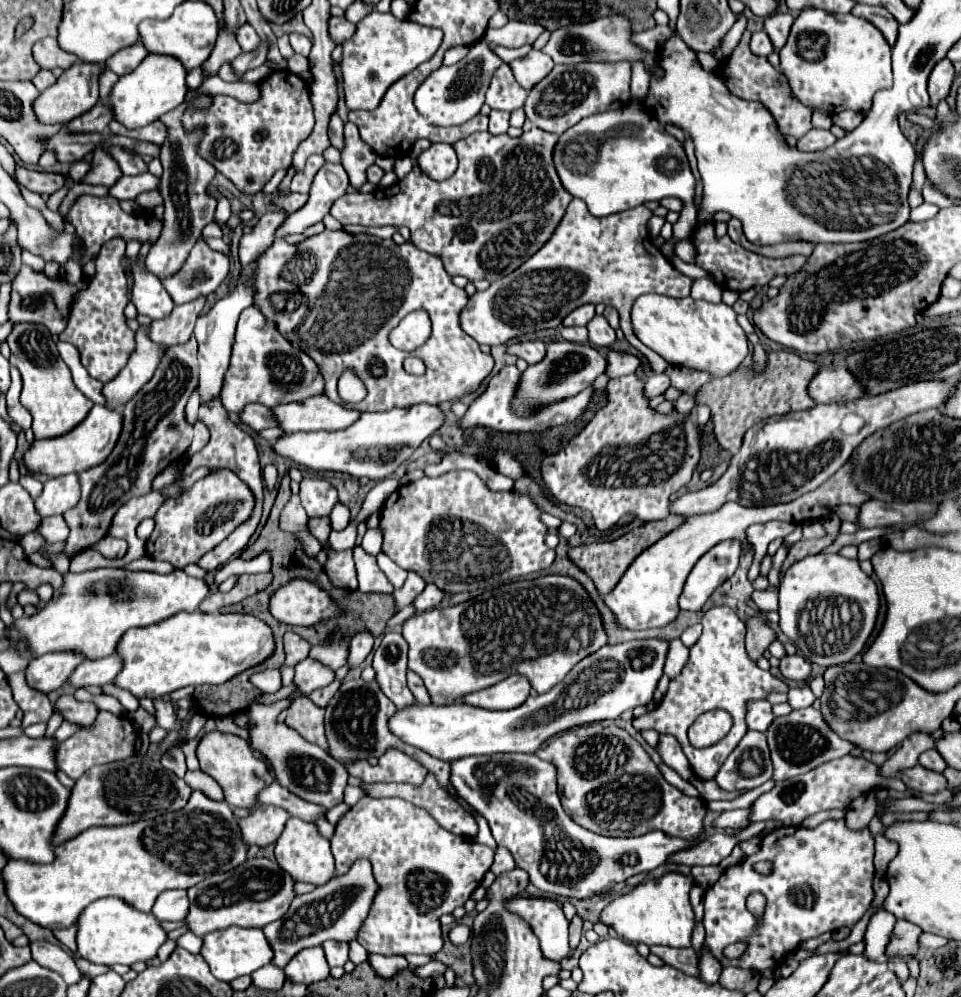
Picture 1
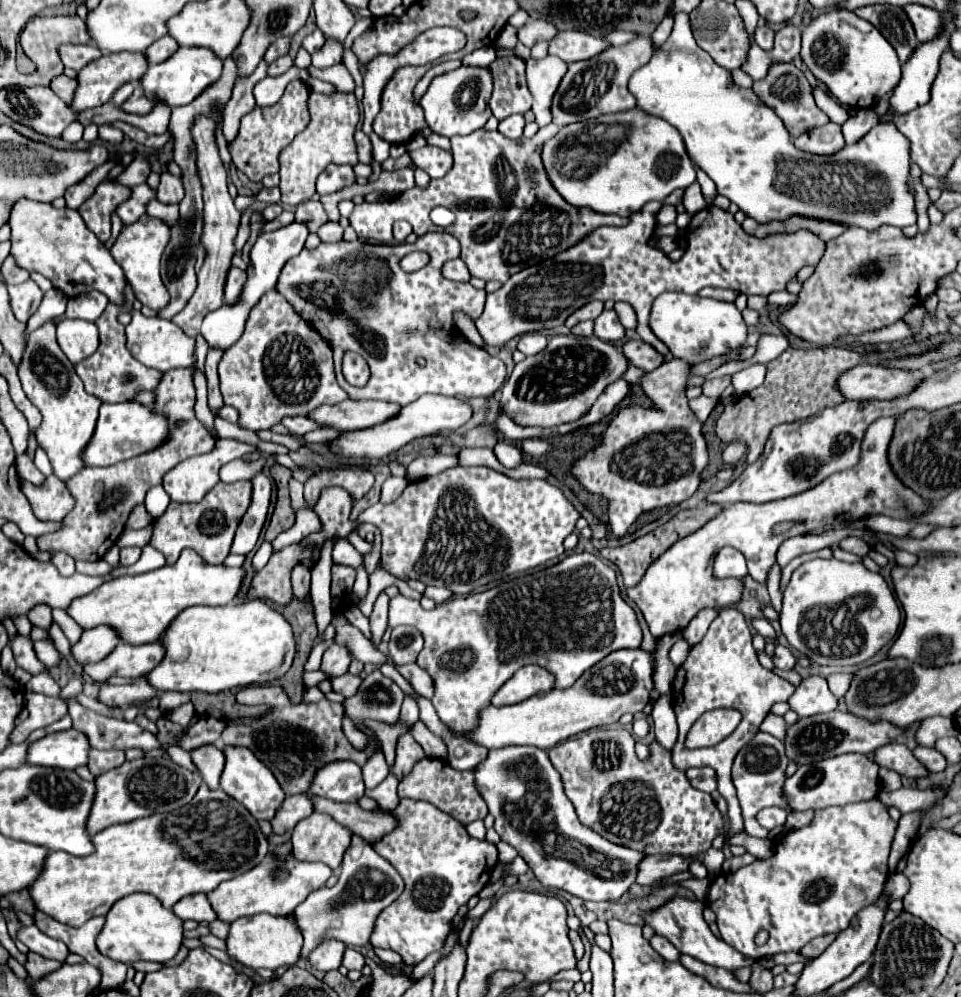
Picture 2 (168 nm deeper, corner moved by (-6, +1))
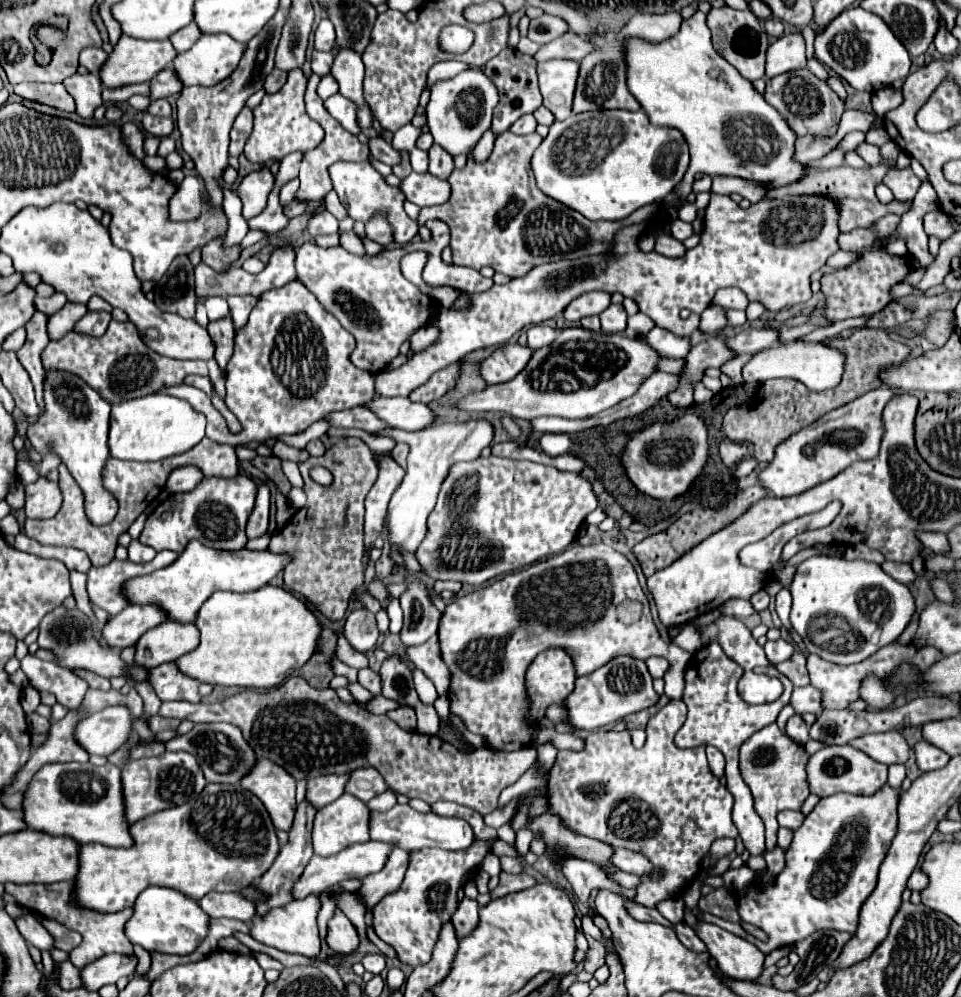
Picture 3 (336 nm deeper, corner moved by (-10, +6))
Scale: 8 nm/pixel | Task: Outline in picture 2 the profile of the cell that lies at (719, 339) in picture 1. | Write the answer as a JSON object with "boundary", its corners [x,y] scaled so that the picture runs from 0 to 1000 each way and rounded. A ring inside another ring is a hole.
{"boundary":[[[689,294],[678,308],[676,328],[681,330],[683,338],[689,340],[701,358],[716,364],[728,364],[733,360],[741,360],[743,356],[760,354],[776,344],[778,328],[764,308],[764,304],[733,300],[728,296],[714,296],[714,294]]]}

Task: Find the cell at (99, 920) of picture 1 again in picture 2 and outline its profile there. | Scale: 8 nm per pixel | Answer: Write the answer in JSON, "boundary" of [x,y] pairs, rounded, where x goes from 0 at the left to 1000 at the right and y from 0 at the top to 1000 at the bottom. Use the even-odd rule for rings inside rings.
{"boundary":[[[137,896],[127,900],[123,908],[110,918],[110,928],[102,938],[102,952],[127,966],[137,964],[164,964],[171,966],[181,962],[189,948],[189,922],[181,918],[179,912],[173,912],[164,902],[154,896]]]}

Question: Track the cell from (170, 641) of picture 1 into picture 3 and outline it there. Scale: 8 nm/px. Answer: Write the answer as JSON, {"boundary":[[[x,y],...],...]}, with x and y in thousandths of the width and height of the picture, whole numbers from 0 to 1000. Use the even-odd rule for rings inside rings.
{"boundary":[[[281,586],[256,596],[225,594],[210,606],[202,626],[208,632],[208,646],[181,664],[185,672],[208,684],[252,690],[293,686],[298,678],[318,666],[333,636],[333,626],[318,604]]]}

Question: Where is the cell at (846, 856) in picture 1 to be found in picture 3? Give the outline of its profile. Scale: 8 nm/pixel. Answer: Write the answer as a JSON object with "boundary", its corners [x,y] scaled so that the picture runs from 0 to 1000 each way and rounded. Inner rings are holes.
{"boundary":[[[924,786],[907,798],[868,796],[849,806],[837,826],[826,835],[814,875],[807,877],[801,887],[793,887],[789,883],[791,875],[787,875],[776,891],[766,893],[770,921],[793,931],[799,937],[799,945],[787,943],[776,937],[770,927],[755,925],[741,917],[726,917],[726,923],[745,925],[749,931],[783,945],[795,957],[814,949],[824,949],[855,931],[889,935],[895,909],[912,891],[914,871],[932,839],[932,808],[934,794]]]}

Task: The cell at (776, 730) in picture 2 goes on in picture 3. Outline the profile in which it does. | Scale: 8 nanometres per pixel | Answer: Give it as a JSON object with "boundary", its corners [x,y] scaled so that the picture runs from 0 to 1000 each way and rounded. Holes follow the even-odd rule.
{"boundary":[[[828,716],[818,724],[818,738],[824,740],[828,746],[837,748],[841,744],[841,728],[837,726],[837,722]]]}

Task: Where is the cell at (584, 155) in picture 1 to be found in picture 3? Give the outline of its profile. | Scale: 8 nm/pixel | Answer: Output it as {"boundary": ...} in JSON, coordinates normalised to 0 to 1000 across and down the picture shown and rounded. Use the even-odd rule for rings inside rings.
{"boundary":[[[670,110],[606,112],[585,122],[576,122],[570,136],[554,156],[554,171],[564,193],[576,201],[583,201],[591,209],[597,209],[612,221],[645,221],[656,217],[666,207],[678,205],[685,199],[693,199],[714,175],[716,164],[718,156],[710,132],[703,128],[676,124]]]}

